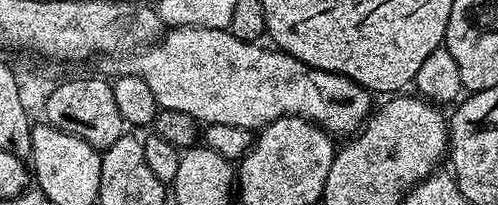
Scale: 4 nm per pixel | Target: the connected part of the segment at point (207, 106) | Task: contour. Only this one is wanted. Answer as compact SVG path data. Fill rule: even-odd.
M182 26L169 29L158 42L141 49L134 70L153 92L159 109L189 113L200 124L234 124L256 132L274 120L291 116L315 122L333 136L352 136L368 121L374 109L374 98L363 86L341 74L302 64L302 60L279 48L265 46L238 40L227 30Z

